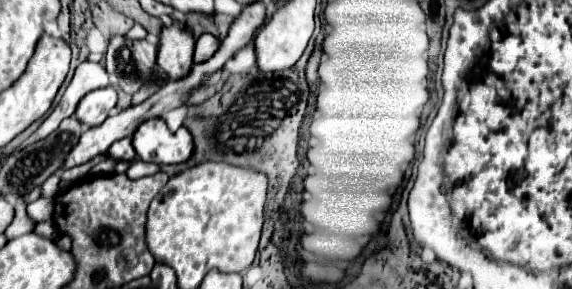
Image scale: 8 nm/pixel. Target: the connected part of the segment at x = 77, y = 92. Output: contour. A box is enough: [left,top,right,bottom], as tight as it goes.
[20,60,110,148]

